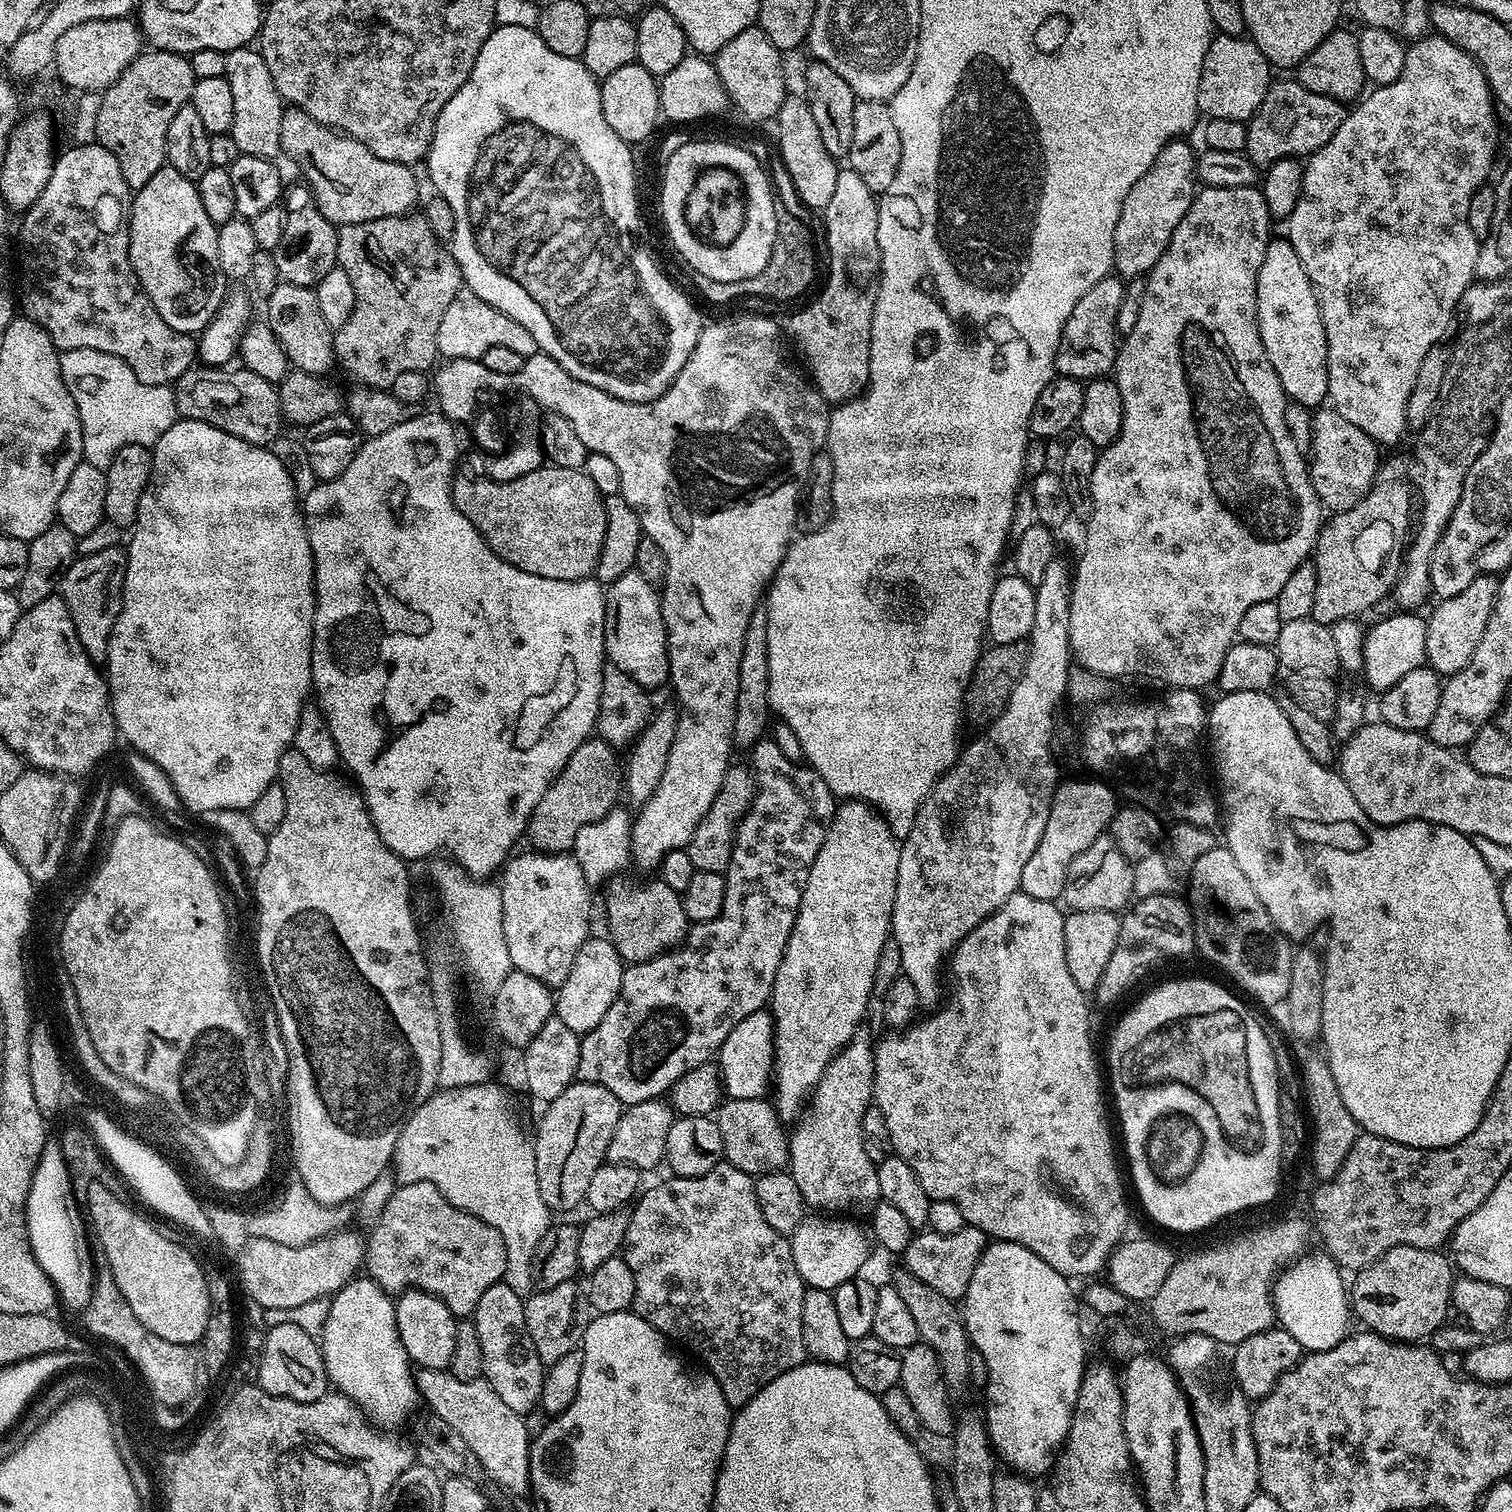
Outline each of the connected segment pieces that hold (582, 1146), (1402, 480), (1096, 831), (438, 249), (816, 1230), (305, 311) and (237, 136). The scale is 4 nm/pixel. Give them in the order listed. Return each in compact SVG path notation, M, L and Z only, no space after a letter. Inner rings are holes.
M573 1082L543 1110L544 1117L534 1135L538 1186L542 1190L542 1202L546 1202L553 1214L560 1214L585 1203L590 1178L594 1178L594 1170L605 1163L610 1138L620 1121L622 1105L603 1082Z
M1385 463L1358 506L1323 521L1314 549L1316 585L1311 619L1331 626L1345 618L1360 618L1387 592L1389 595L1400 577L1413 532L1414 488L1409 473L1407 476L1398 465Z
M1100 778L1088 779L1092 780L1068 780L1065 784L1063 781L1052 795L1046 830L1042 830L1042 838L1034 854L1030 854L1026 866L1022 866L1020 891L1030 894L1030 898L1059 901L1064 894L1070 862L1074 862L1074 858L1094 842L1094 838L1105 835L1118 807L1118 796L1111 783Z
M420 214L341 224L336 237L336 263L346 270L354 285L354 310L338 330L338 336L341 341L348 340L348 372L357 380L355 383L366 388L388 390L394 378L406 374L406 370L428 372L438 360L436 343L442 314L446 314L446 306L454 302L462 287L460 267L451 251L442 246L442 241Z
M808 1214L790 1234L792 1261L808 1288L835 1291L838 1285L858 1275L858 1270L871 1252L872 1242L867 1231L848 1216Z
M281 282L274 294L266 297L266 304L266 322L270 330L274 330L274 338L278 338L282 350L288 356L289 365L301 372L308 372L311 376L327 377L336 360L337 341L334 339L334 330L326 322L326 318L322 318L322 309L318 306L315 291L306 286Z
M255 47L235 48L226 55L225 78L230 82L230 91L234 94L234 122L232 137L238 142L238 150L242 156L266 158L275 161L282 149L282 114L286 107L274 86L274 78L270 78L270 70L266 70L266 62Z

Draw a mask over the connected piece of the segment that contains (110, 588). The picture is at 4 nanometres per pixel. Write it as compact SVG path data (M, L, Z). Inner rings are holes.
M123 547L98 550L98 554L80 556L73 560L58 585L58 595L66 602L76 627L76 637L94 662L108 659L108 639L120 608L124 605L124 575L127 565L128 558Z

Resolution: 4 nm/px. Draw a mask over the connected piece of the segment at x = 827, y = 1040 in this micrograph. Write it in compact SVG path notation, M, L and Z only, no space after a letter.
M846 800L837 807L824 829L824 841L808 871L808 877L802 890L802 898L798 906L796 921L792 927L790 938L786 942L786 950L782 954L782 962L778 966L778 974L774 978L770 1011L772 1013L772 1082L770 1100L781 1121L795 1121L804 1111L806 1101L812 1095L813 1088L822 1078L830 1061L848 1045L852 1036L861 1025L860 1018L868 1008L868 999L873 999L872 983L876 977L878 954L882 954L882 946L892 931L892 911L894 910L894 890L898 886L898 862L900 861L901 841L892 835L890 826L883 816L870 804L863 800Z

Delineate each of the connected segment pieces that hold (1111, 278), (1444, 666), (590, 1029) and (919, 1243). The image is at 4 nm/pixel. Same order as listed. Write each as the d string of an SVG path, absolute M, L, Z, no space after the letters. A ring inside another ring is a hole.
M1109 274L1078 298L1078 306L1074 306L1074 314L1070 314L1062 330L1056 351L1056 371L1059 375L1087 382L1107 377L1115 369L1118 351L1116 319L1124 301L1125 287L1125 281L1119 275Z
M1495 575L1479 576L1454 598L1446 598L1437 603L1432 617L1426 623L1426 664L1433 668L1442 678L1461 672L1474 658L1474 650L1478 650L1478 642L1482 642L1482 634L1486 630L1486 622L1490 622L1490 614L1494 610L1494 602L1498 594L1499 579Z
M593 935L581 946L574 958L574 966L554 996L554 1012L570 1030L579 1033L595 1033L602 1022L606 1010L616 1001L620 994L625 963L621 960L618 950L614 950L612 941L603 935Z
M973 1224L959 1227L953 1232L921 1231L913 1235L912 1241L902 1253L903 1267L911 1276L954 1302L963 1301L974 1266L980 1261L980 1255L986 1247L986 1237L982 1230L978 1230Z

